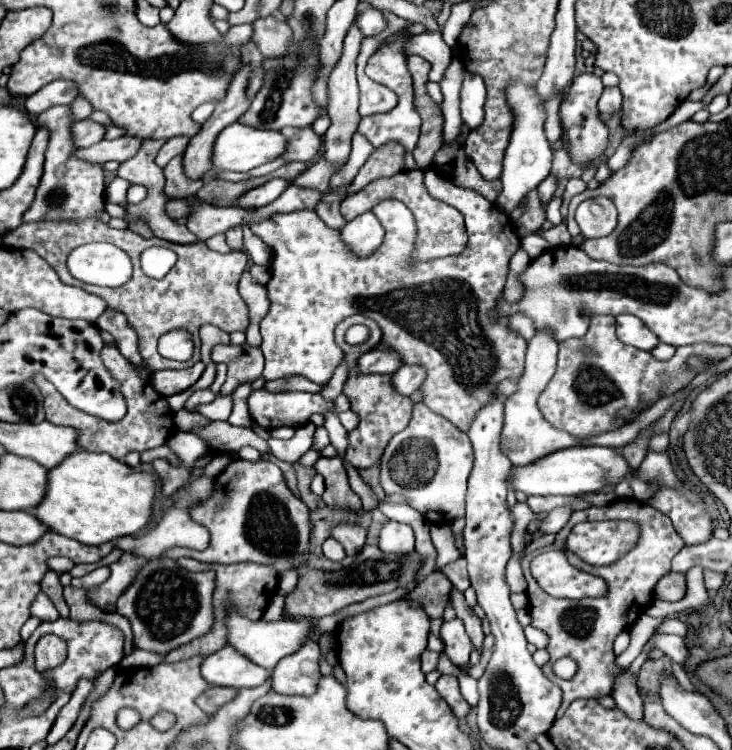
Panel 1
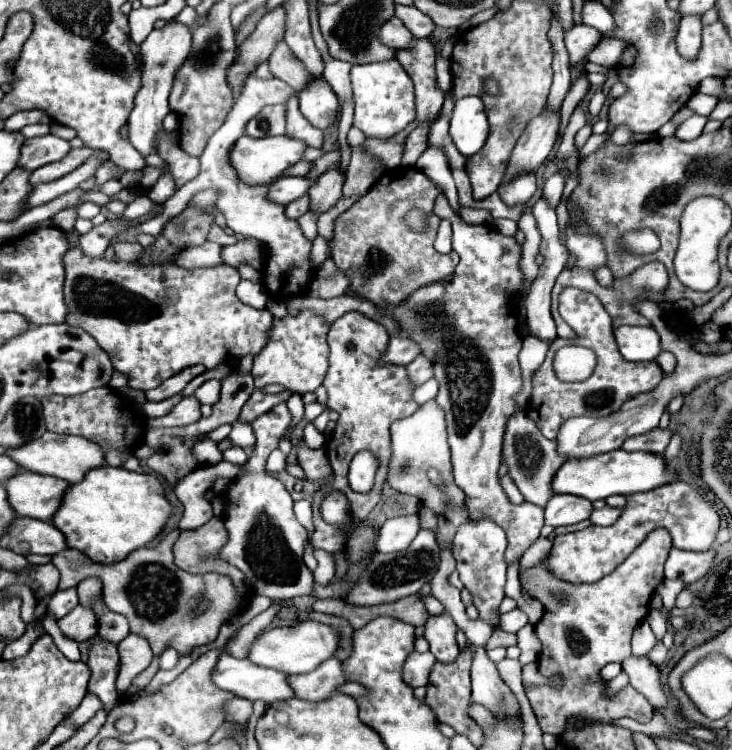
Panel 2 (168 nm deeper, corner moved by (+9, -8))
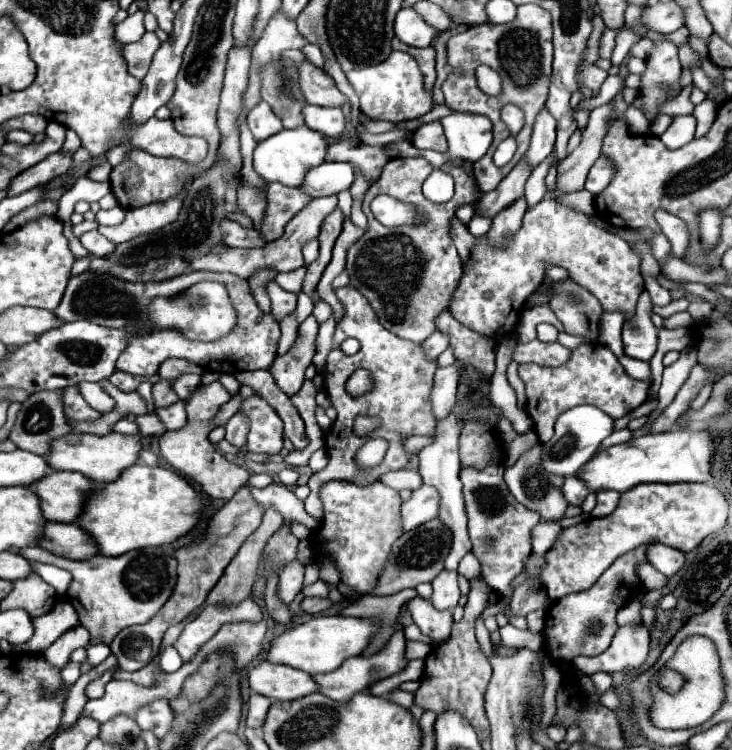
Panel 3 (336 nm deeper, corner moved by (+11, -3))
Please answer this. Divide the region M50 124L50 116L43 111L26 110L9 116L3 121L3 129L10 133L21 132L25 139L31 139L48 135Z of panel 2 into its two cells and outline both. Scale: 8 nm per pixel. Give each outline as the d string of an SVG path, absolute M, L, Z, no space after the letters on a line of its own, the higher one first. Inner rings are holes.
M26 110L16 112L9 116L6 121L3 121L3 129L6 132L16 133L21 132L22 128L30 124L51 124L51 118L48 114L38 110Z
M40 123L26 125L26 127L22 128L21 130L21 134L25 136L25 139L46 136L49 132L49 125Z

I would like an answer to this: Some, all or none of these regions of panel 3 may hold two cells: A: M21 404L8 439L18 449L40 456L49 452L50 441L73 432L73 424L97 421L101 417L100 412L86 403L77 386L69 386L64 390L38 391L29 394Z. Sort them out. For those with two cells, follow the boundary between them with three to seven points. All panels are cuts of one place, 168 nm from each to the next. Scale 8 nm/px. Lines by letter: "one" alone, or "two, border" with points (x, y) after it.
A: two, border (63, 390), (61, 393), (63, 416), (65, 421), (71, 426)

